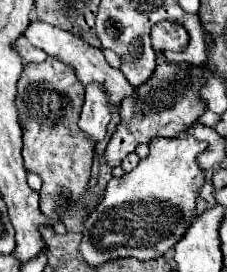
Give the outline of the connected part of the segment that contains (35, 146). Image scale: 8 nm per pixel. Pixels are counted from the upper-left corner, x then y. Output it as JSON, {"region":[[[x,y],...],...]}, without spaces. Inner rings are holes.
{"region":[[[46,57],[42,63],[28,63],[18,79],[16,107],[18,123],[22,127],[22,157],[30,173],[40,175],[39,208],[54,221],[56,193],[60,187],[72,191],[74,199],[86,193],[90,179],[90,165],[94,157],[94,143],[80,131],[78,117],[84,105],[84,85],[76,79],[74,69],[60,63],[56,57]]]}

